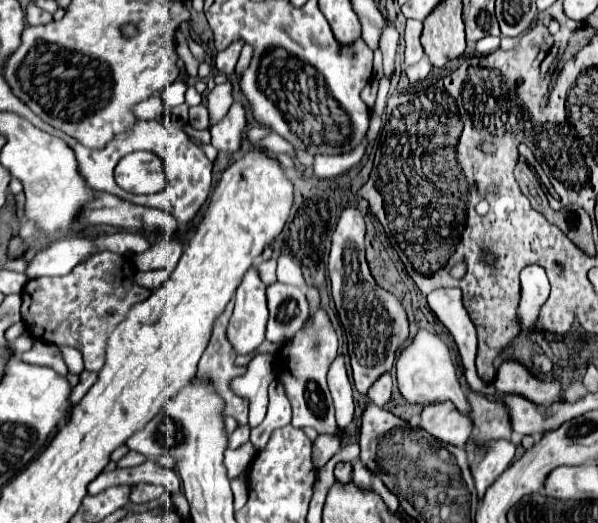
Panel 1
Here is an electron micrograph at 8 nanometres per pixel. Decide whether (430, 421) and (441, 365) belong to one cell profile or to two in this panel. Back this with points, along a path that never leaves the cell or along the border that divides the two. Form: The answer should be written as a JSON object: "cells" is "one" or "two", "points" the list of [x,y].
{"cells":"two","points":[[421,408],[425,406],[430,406],[431,404],[449,401],[455,405],[456,411],[459,411],[460,415],[468,416],[471,418]]}

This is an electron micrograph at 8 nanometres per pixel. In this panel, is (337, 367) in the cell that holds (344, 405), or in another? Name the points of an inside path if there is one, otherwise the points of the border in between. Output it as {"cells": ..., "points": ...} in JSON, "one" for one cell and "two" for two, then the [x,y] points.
{"cells":"one","points":[[344,403]]}

